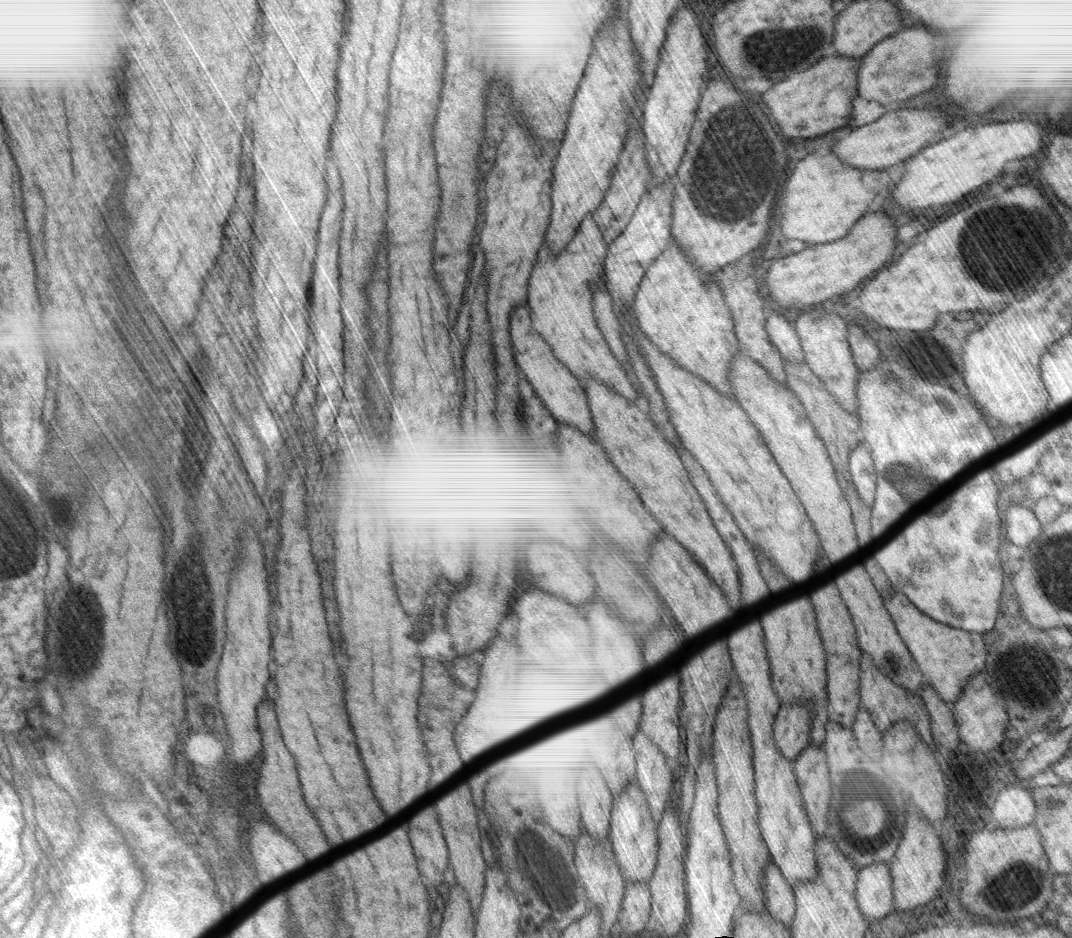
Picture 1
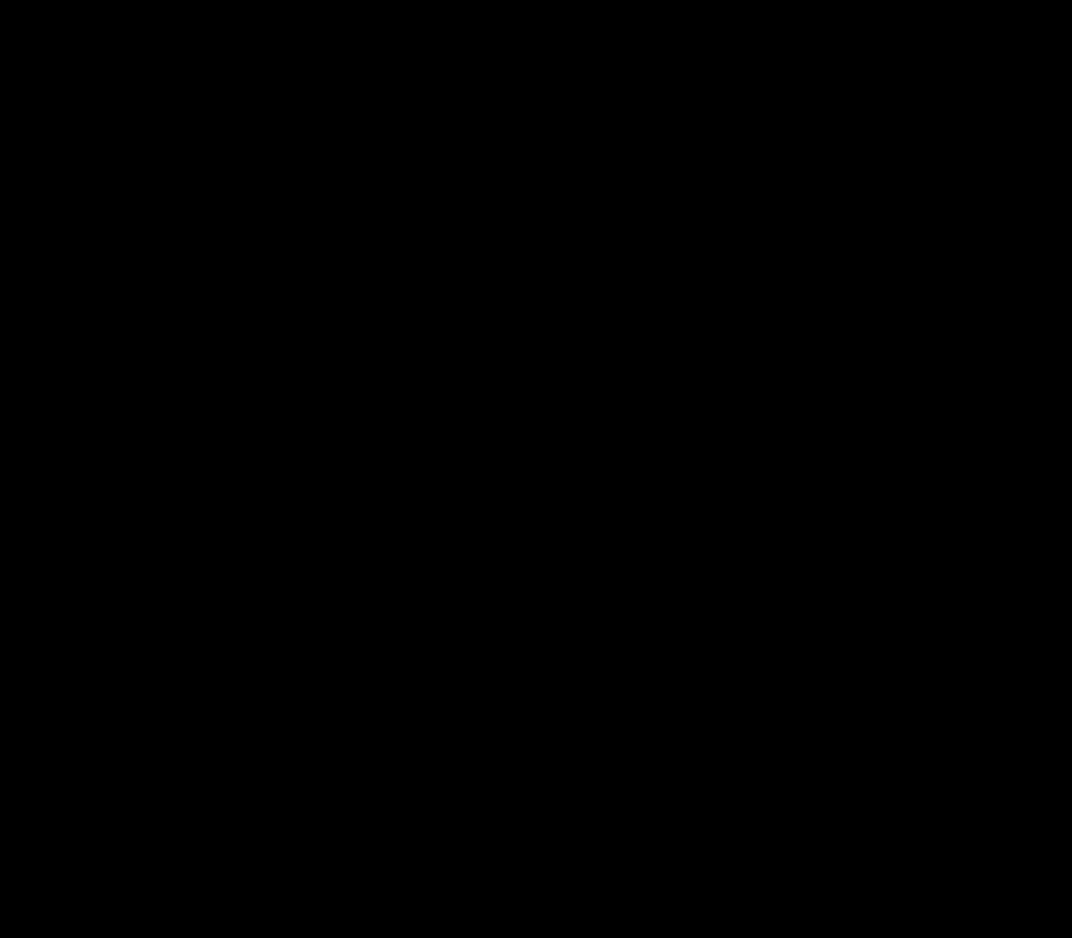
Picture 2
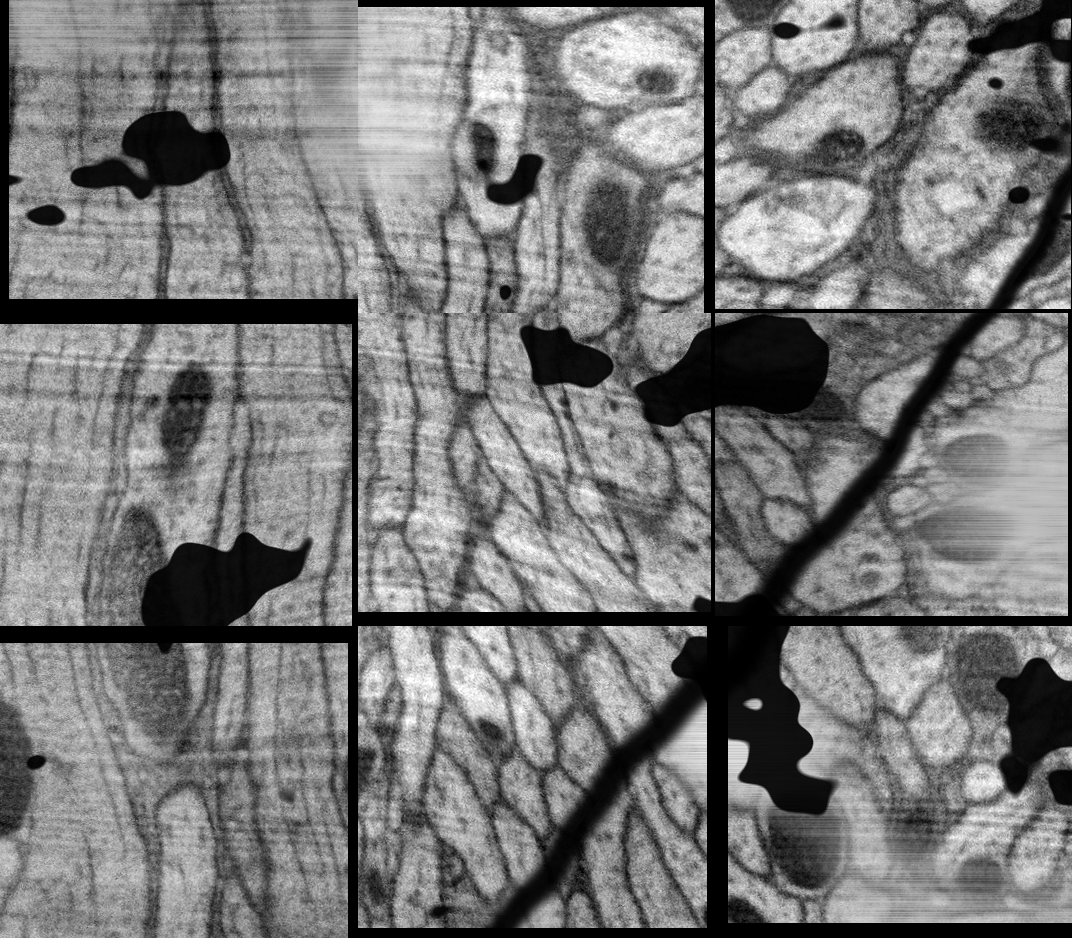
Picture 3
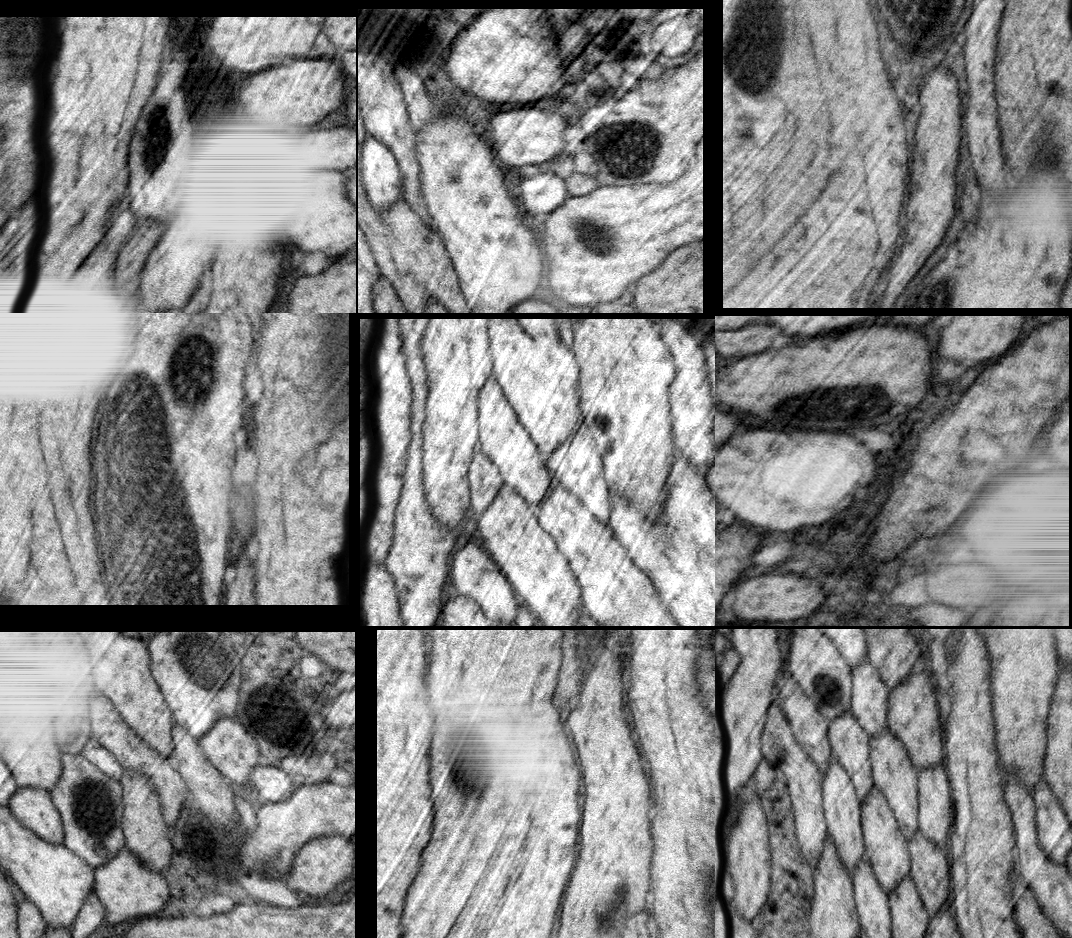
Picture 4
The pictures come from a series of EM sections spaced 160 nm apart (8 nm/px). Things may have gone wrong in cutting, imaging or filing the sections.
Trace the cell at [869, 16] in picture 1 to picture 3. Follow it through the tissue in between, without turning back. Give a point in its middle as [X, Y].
[738, 57]

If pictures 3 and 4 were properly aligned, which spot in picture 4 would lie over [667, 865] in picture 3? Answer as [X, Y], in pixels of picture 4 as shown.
[1033, 873]

